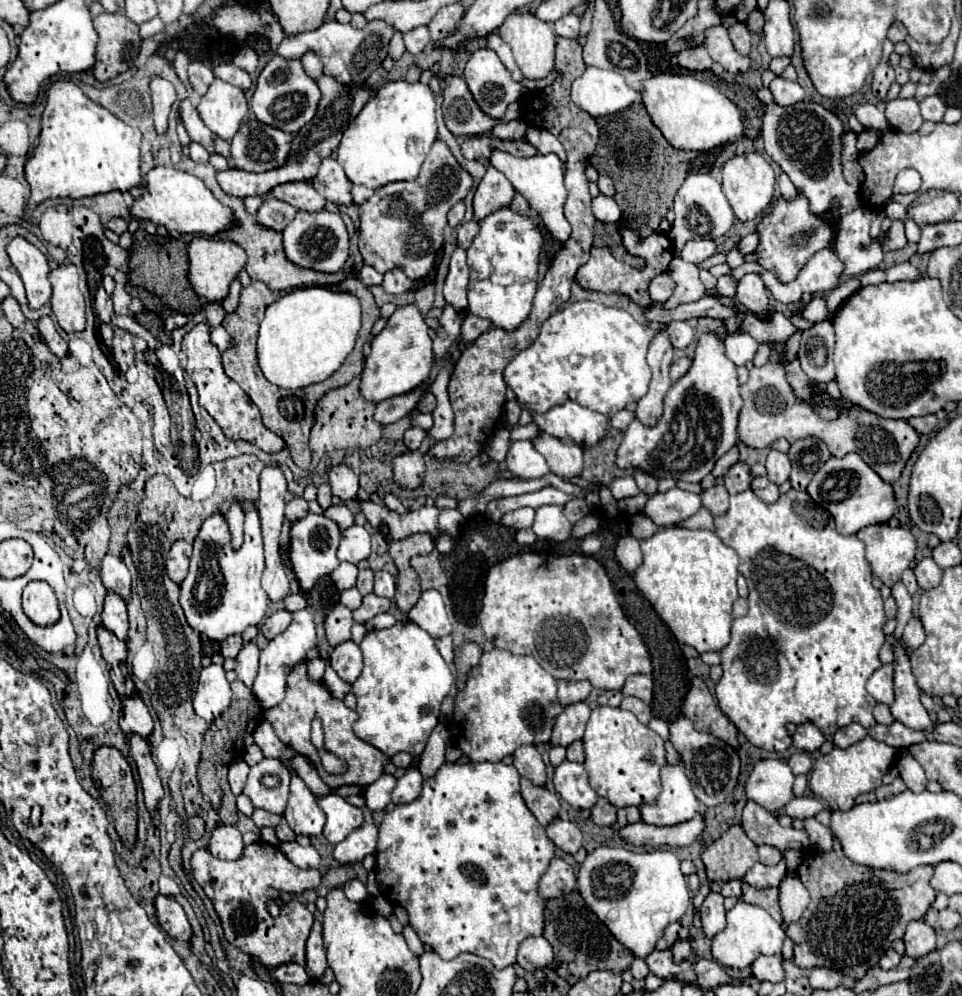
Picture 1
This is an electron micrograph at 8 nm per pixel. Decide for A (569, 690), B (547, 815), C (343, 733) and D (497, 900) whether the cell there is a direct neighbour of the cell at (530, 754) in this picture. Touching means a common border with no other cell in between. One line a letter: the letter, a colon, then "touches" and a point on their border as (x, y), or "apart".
A: apart
B: touches (531, 781)
C: apart
D: touches (516, 769)

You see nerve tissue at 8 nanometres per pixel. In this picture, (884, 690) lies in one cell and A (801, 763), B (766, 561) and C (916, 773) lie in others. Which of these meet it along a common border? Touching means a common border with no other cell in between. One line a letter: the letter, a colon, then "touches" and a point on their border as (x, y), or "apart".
A: apart
B: touches (866, 684)
C: apart

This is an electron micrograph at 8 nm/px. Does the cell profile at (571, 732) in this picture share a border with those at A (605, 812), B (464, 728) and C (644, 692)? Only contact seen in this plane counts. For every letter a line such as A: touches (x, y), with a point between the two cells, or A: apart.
A: apart
B: touches (554, 724)
C: apart

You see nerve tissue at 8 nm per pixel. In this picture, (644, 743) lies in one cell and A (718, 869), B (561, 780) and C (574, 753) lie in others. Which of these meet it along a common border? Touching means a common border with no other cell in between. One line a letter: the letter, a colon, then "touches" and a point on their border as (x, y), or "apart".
A: apart
B: touches (588, 780)
C: touches (583, 750)

